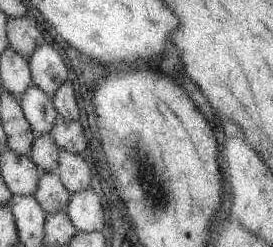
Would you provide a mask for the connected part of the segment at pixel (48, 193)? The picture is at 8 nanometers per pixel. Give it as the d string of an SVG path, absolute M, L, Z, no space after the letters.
M37 168L37 170L38 182L34 190L34 199L46 215L50 212L65 212L70 197L64 184L60 182L60 178L55 172L44 172L42 168Z

